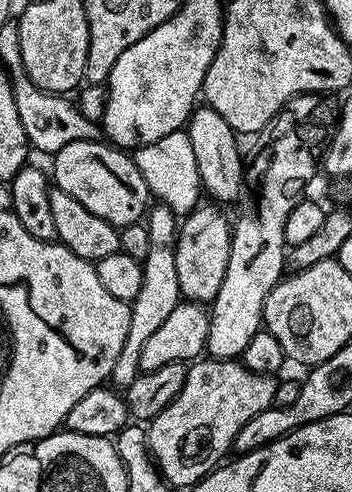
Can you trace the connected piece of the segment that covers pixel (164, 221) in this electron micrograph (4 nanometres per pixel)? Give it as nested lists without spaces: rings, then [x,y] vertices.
[[[155,202],[150,205],[146,213],[145,223],[149,230],[149,254],[141,262],[143,265],[141,290],[137,290],[137,298],[130,301],[129,334],[125,334],[125,346],[121,346],[121,354],[117,354],[117,362],[110,375],[110,379],[115,380],[114,387],[119,390],[126,390],[138,378],[141,346],[145,346],[149,334],[156,332],[167,321],[170,312],[177,310],[177,306],[183,300],[181,282],[177,282],[175,243],[179,237],[180,226],[177,213],[169,206]]]

